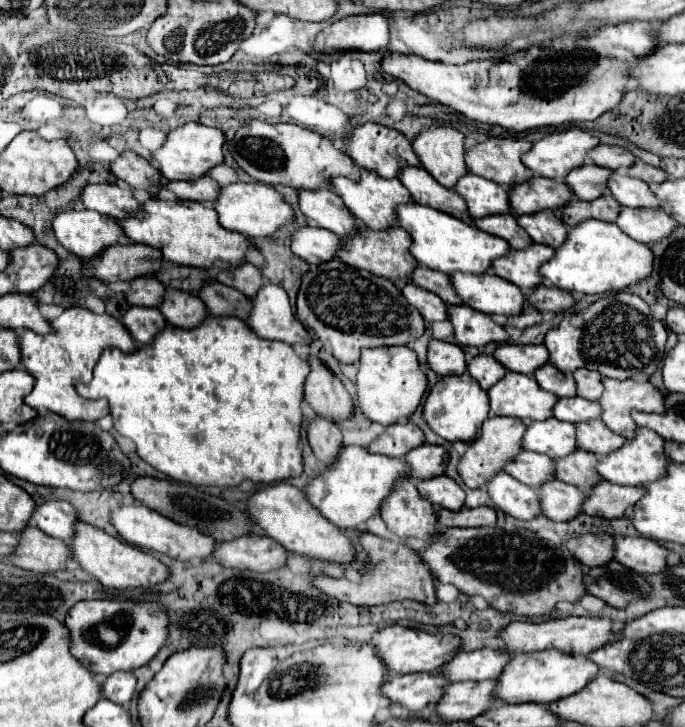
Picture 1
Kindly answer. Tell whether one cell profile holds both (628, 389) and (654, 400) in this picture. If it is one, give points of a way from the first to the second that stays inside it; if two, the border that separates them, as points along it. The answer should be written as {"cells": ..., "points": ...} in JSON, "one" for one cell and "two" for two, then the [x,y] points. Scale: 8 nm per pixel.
{"cells":"one","points":[[651,396]]}

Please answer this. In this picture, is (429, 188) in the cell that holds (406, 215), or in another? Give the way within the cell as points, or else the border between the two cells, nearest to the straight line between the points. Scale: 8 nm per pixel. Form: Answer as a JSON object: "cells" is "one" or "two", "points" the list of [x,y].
{"cells":"two","points":[[414,203],[436,208],[441,210],[441,212],[446,212],[462,220],[465,224],[474,225]]}

